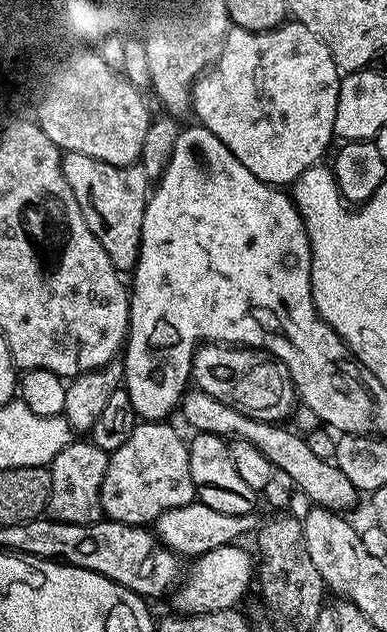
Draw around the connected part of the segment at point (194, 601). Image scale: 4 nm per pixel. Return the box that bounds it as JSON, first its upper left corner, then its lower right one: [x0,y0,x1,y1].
[171,543,258,616]

